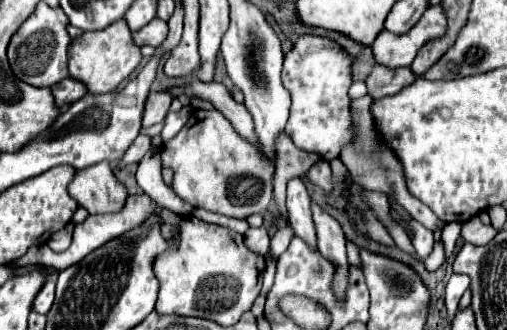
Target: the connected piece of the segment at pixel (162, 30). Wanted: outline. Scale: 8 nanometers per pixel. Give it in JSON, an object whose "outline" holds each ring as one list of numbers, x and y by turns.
{"outline":[[153,19,143,29,133,33,133,43,139,45,139,47,143,47,143,45,157,47,165,41,165,37,167,37,167,23,161,21,161,19]]}

